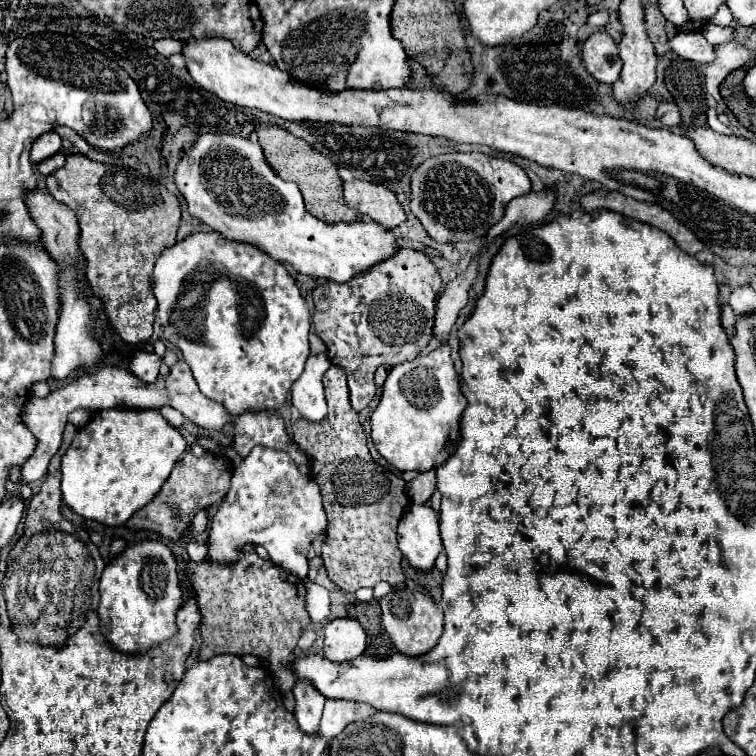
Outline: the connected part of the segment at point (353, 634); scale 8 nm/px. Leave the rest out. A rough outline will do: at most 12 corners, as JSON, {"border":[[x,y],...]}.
{"border":[[353,618],[325,626],[323,654],[349,662],[365,652],[367,632]]}

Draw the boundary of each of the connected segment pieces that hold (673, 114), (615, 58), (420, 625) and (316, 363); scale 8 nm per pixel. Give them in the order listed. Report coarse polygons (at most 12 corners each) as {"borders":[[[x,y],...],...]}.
{"borders":[[[659,102],[655,114],[667,128],[681,126],[675,102]],[[607,32],[583,44],[587,72],[605,84],[621,74],[617,44]],[[407,588],[381,600],[395,648],[423,656],[443,634],[443,610]],[[327,354],[309,356],[301,378],[291,386],[291,402],[301,418],[327,416],[323,374]]]}

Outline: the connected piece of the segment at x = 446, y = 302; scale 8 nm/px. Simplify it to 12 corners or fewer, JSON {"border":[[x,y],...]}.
{"border":[[477,260],[445,286],[435,306],[433,336],[439,342],[467,304]]}

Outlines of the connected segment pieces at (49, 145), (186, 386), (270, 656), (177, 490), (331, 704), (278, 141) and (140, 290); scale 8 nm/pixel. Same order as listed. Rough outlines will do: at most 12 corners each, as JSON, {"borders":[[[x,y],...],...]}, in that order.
{"borders":[[[47,132],[33,142],[31,162],[37,164],[61,150],[61,136]],[[185,362],[153,384],[119,366],[29,398],[39,446],[21,482],[45,476],[69,412],[171,406],[203,430],[233,416],[201,394]],[[239,552],[187,562],[203,616],[199,658],[281,664],[311,624],[297,576]],[[191,452],[127,528],[179,540],[223,500],[229,468]],[[327,700],[321,736],[335,738],[345,726],[363,722],[375,708],[351,700]],[[281,126],[255,132],[271,168],[299,184],[307,210],[353,222],[337,166]],[[69,154],[47,190],[81,224],[113,332],[147,342],[151,274],[177,196],[141,170]]]}

